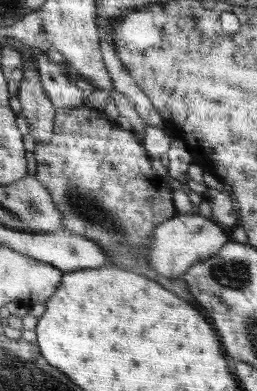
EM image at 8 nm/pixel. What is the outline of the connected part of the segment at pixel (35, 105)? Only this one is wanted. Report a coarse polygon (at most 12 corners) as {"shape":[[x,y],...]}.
{"shape":[[23,62],[21,113],[36,142],[50,141],[56,107],[34,62]]}

